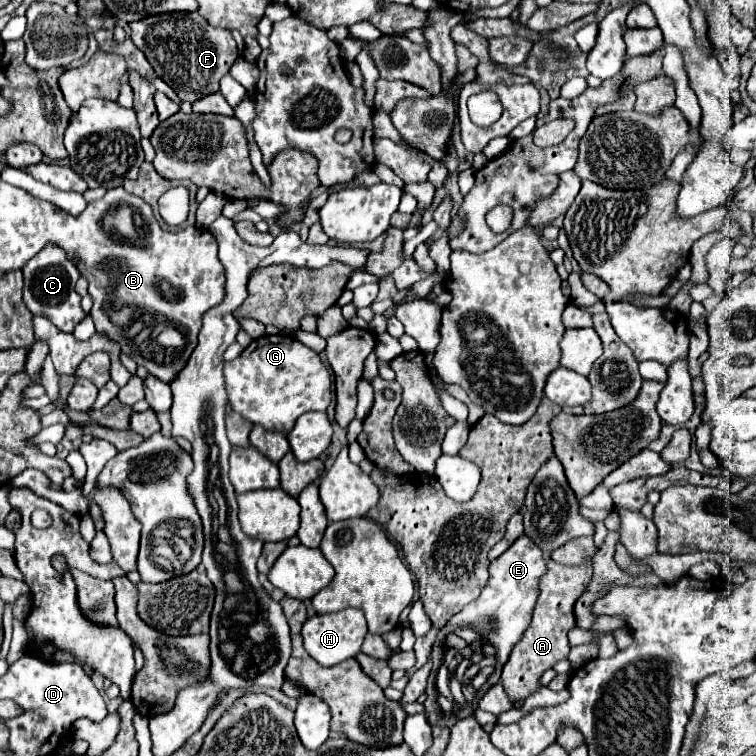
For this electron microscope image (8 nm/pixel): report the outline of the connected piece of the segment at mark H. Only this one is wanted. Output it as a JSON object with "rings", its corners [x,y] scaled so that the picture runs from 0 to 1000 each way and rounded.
{"rings":[[[459,804],[440,812],[427,812],[427,815],[414,815],[401,825],[403,860],[409,862],[414,873],[419,873],[429,882],[446,881],[448,876],[467,870],[478,860],[483,839],[485,839],[485,823],[480,817],[480,810],[470,804]]]}

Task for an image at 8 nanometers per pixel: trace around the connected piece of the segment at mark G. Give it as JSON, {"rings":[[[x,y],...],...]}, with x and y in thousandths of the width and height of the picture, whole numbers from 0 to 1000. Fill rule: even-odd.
{"rings":[[[366,442],[366,444],[345,444],[340,450],[335,450],[316,474],[298,479],[295,484],[295,497],[298,497],[298,516],[303,524],[303,534],[306,540],[319,548],[321,553],[327,553],[335,561],[348,563],[351,569],[358,571],[374,571],[382,574],[388,569],[390,556],[411,542],[419,545],[430,545],[435,532],[438,532],[438,497],[430,487],[430,481],[425,479],[422,468],[414,466],[409,458],[398,455],[393,447],[377,444],[377,442]]]}

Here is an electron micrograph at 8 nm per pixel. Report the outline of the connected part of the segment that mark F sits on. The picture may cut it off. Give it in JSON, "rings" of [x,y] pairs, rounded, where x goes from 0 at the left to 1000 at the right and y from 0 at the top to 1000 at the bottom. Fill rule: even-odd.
{"rings":[[[221,16],[194,21],[184,29],[173,29],[173,53],[192,69],[205,98],[218,106],[239,132],[258,135],[269,127],[290,122],[295,98],[303,95],[306,85],[316,74],[313,58],[303,40],[276,34],[263,19],[253,16]]]}

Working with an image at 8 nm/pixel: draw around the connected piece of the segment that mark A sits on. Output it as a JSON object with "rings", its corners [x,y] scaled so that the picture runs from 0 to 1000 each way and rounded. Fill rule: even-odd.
{"rings":[[[726,739],[722,759],[716,765],[713,791],[705,808],[705,820],[689,847],[681,852],[676,860],[676,868],[671,878],[665,881],[663,892],[663,905],[676,923],[676,929],[694,926],[697,921],[708,918],[716,905],[713,897],[721,886],[731,884],[739,873],[750,870],[753,865],[753,844],[750,836],[763,828],[761,820],[761,796],[763,791],[776,780],[782,770],[782,749],[742,749],[737,743]]]}

